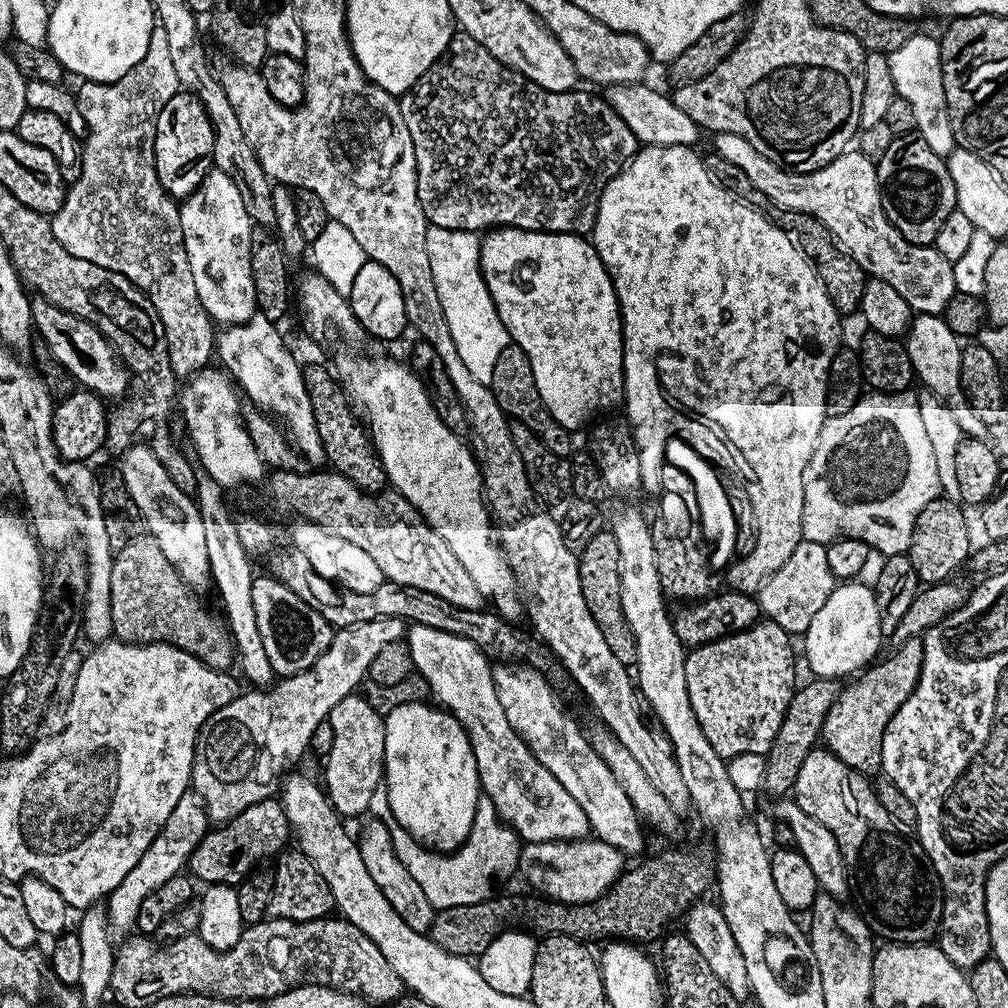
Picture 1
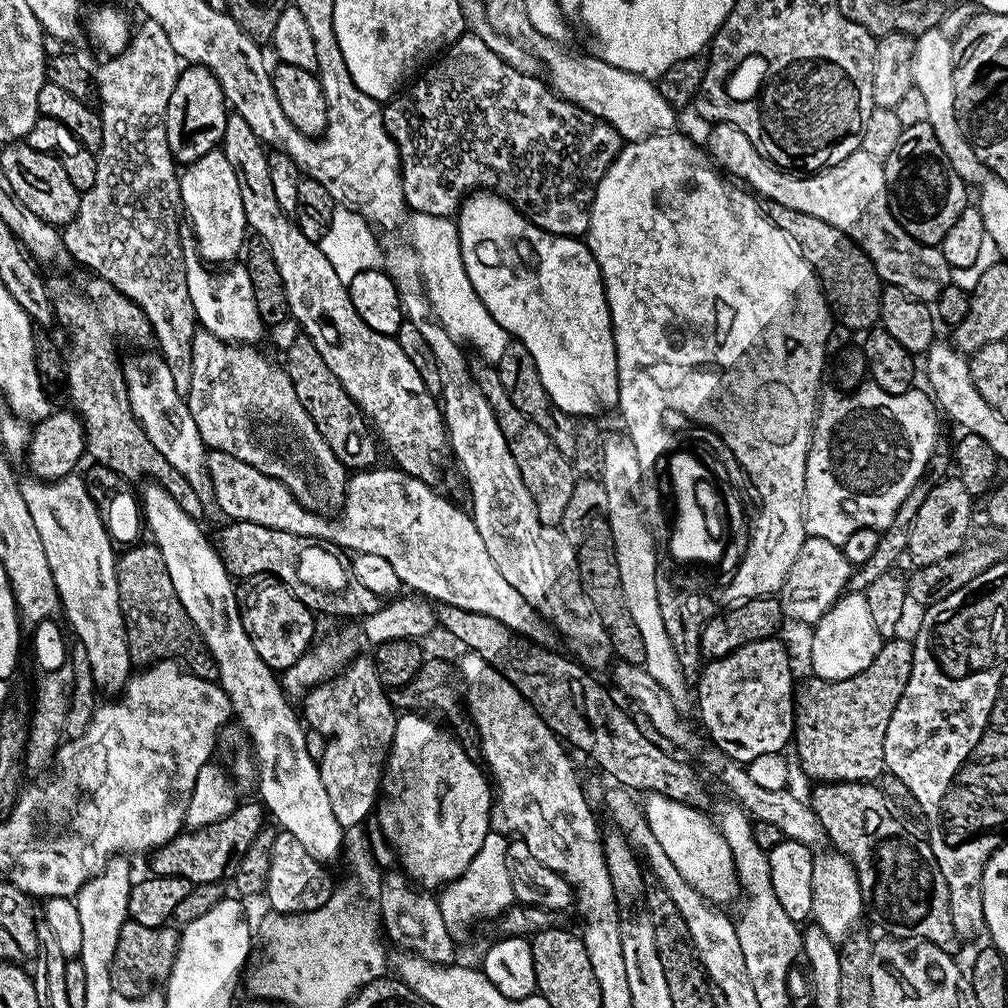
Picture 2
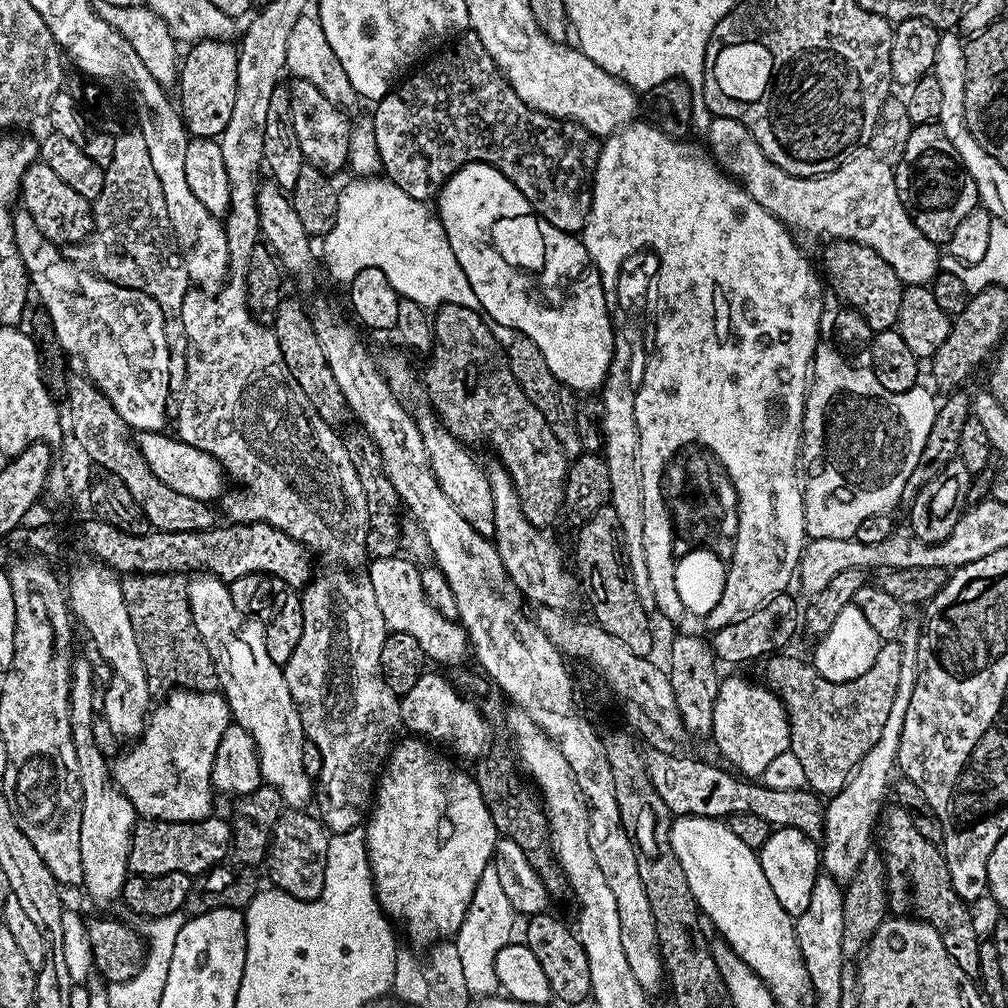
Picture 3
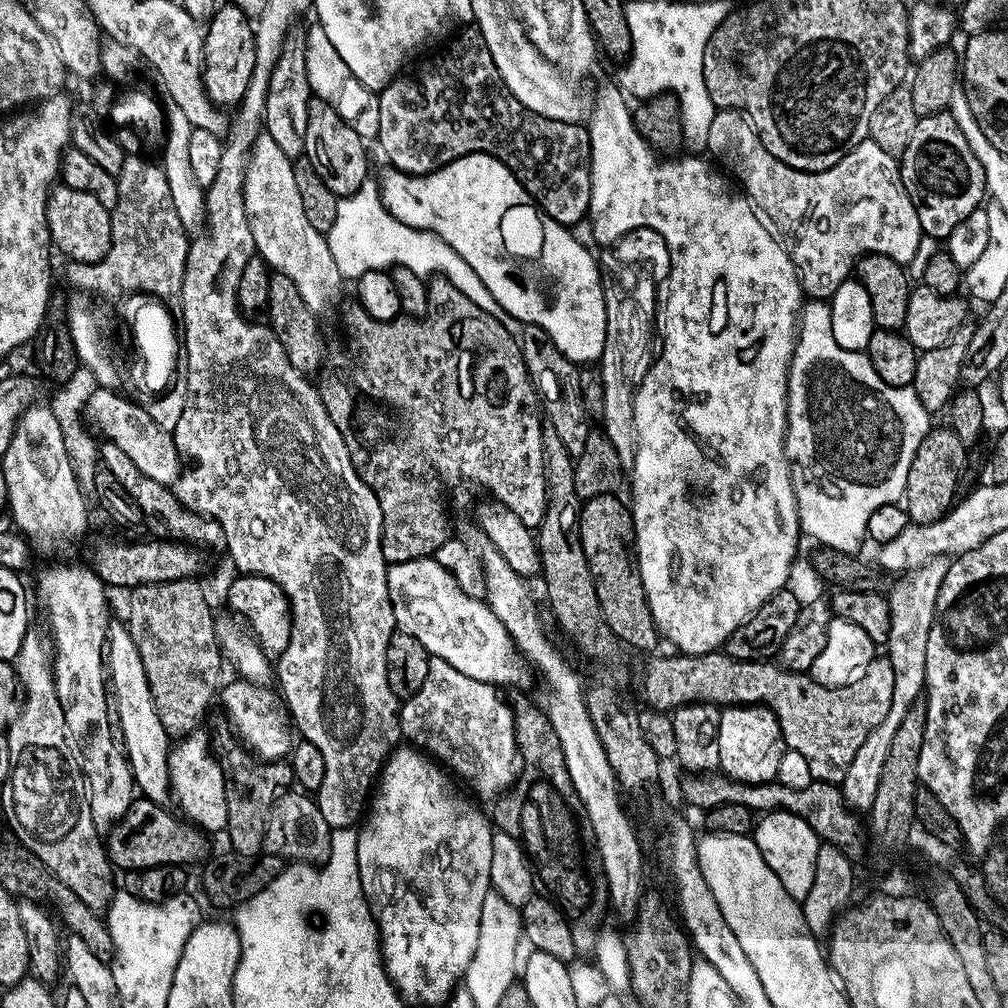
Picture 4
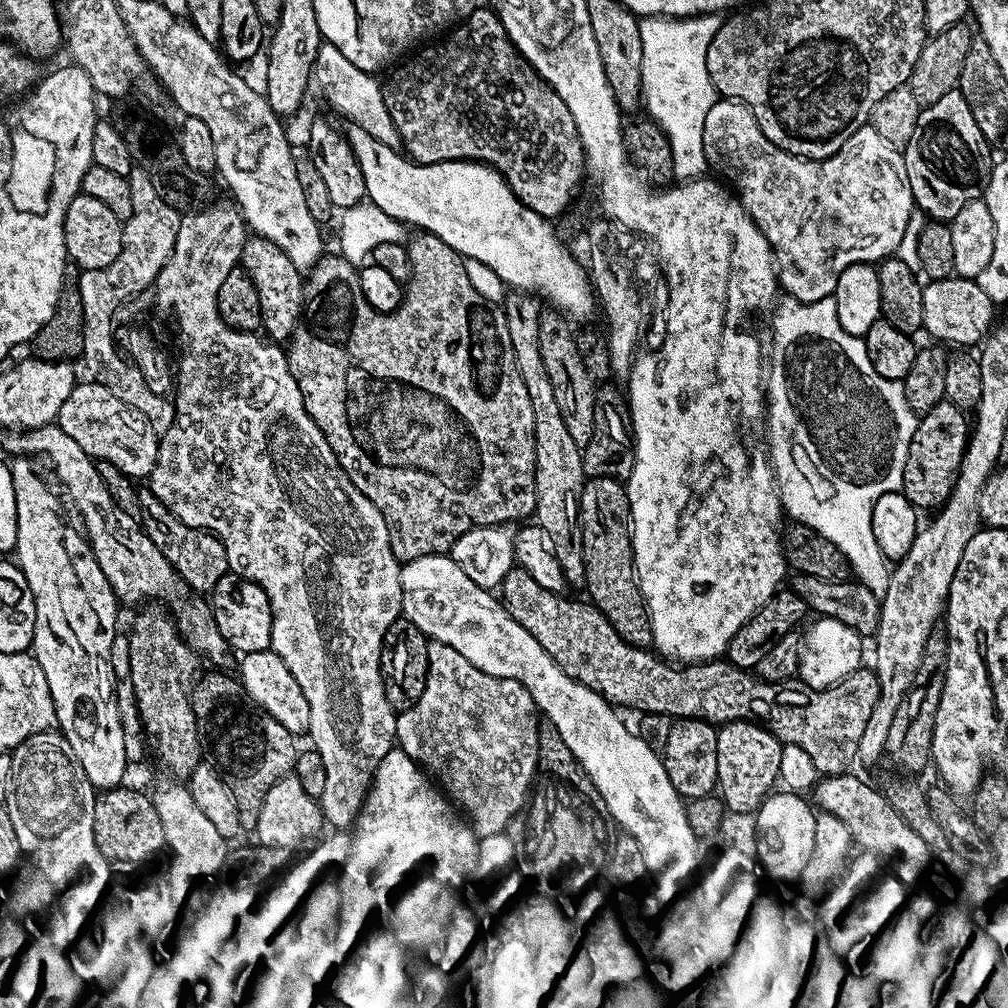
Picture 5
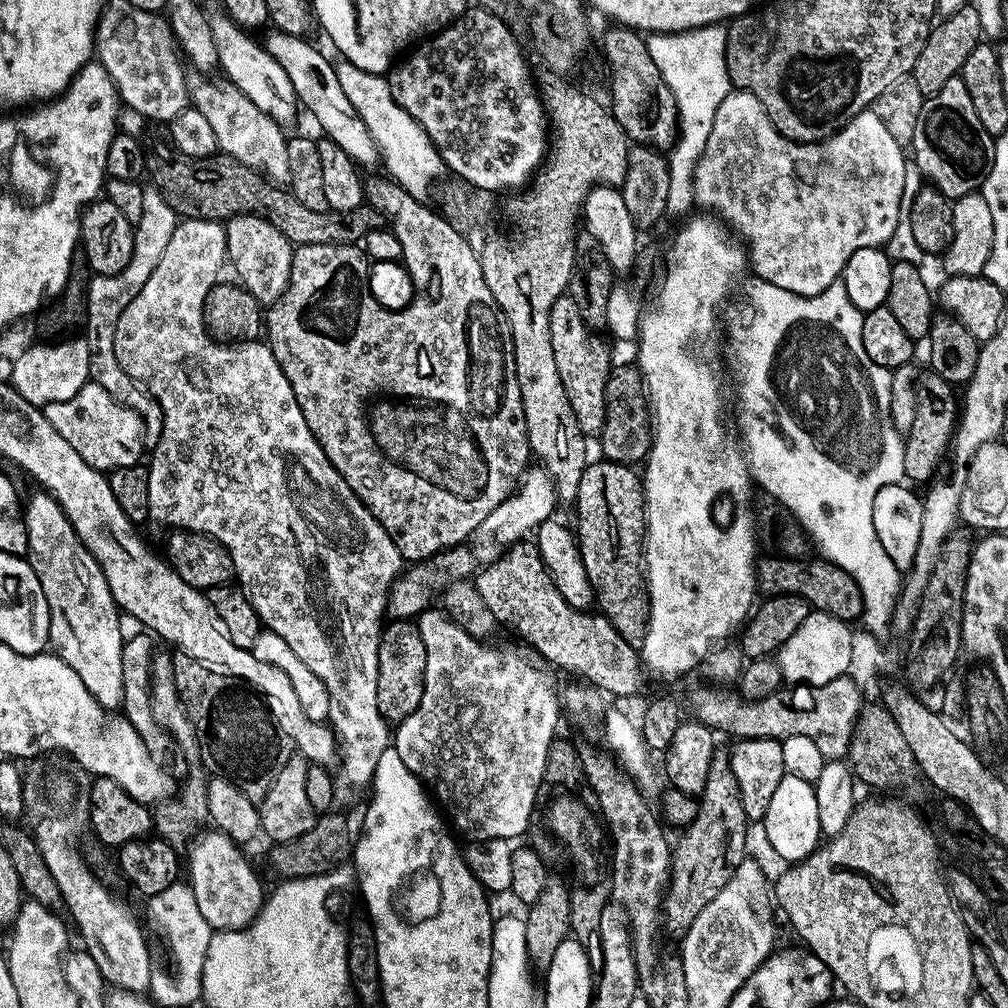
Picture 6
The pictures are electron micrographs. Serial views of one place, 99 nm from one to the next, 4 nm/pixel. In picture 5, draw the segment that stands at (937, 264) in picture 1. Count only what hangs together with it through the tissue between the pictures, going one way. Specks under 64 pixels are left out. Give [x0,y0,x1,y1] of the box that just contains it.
[702,98,914,302]

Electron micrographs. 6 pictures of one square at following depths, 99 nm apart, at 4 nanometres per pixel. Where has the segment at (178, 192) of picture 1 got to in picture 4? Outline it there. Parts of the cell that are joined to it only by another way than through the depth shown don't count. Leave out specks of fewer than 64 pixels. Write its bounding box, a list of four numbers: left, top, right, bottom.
[202,2,256,109]

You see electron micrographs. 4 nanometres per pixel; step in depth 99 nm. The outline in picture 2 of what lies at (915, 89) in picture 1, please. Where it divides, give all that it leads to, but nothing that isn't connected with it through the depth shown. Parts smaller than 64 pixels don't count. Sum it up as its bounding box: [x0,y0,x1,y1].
[912,28,982,182]

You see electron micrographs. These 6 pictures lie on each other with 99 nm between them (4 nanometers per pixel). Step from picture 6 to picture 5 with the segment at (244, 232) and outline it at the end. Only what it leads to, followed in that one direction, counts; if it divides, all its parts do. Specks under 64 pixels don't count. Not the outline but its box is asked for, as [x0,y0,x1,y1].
[240,234,304,342]

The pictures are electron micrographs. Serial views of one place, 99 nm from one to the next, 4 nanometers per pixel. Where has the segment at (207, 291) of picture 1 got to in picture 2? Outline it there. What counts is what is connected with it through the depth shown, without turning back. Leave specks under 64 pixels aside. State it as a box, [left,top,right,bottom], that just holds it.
[179,150,249,262]

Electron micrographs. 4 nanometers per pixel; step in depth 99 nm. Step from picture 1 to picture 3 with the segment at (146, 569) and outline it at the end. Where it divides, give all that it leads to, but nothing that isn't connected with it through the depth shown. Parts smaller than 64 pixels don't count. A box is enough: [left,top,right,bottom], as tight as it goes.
[120,572,220,694]

